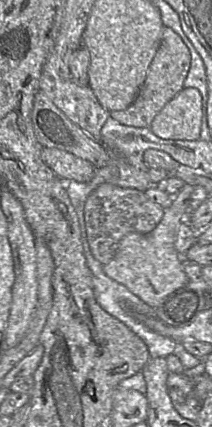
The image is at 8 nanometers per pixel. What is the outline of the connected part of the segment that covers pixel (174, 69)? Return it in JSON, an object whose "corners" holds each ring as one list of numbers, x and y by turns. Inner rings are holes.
{"corners":[[164,26,160,46,148,68,146,79,134,102,124,110,110,113,119,123,144,128,150,127,155,116,183,88,191,64,191,55,182,38,171,28]]}

